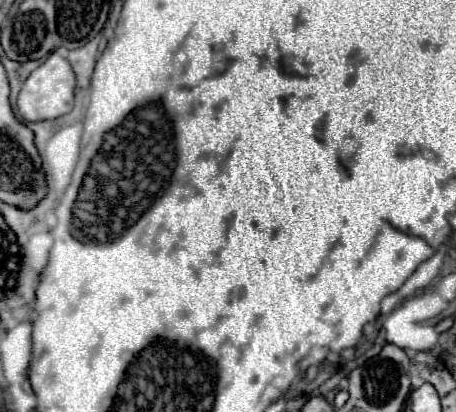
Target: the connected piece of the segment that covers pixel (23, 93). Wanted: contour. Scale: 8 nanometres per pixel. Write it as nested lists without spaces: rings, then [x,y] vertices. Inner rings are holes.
[[[52,52],[48,60],[42,66],[38,66],[24,82],[16,100],[20,116],[26,122],[42,122],[42,120],[54,120],[62,114],[68,114],[74,104],[74,84],[76,84],[76,78],[70,68],[70,62],[60,54]]]

